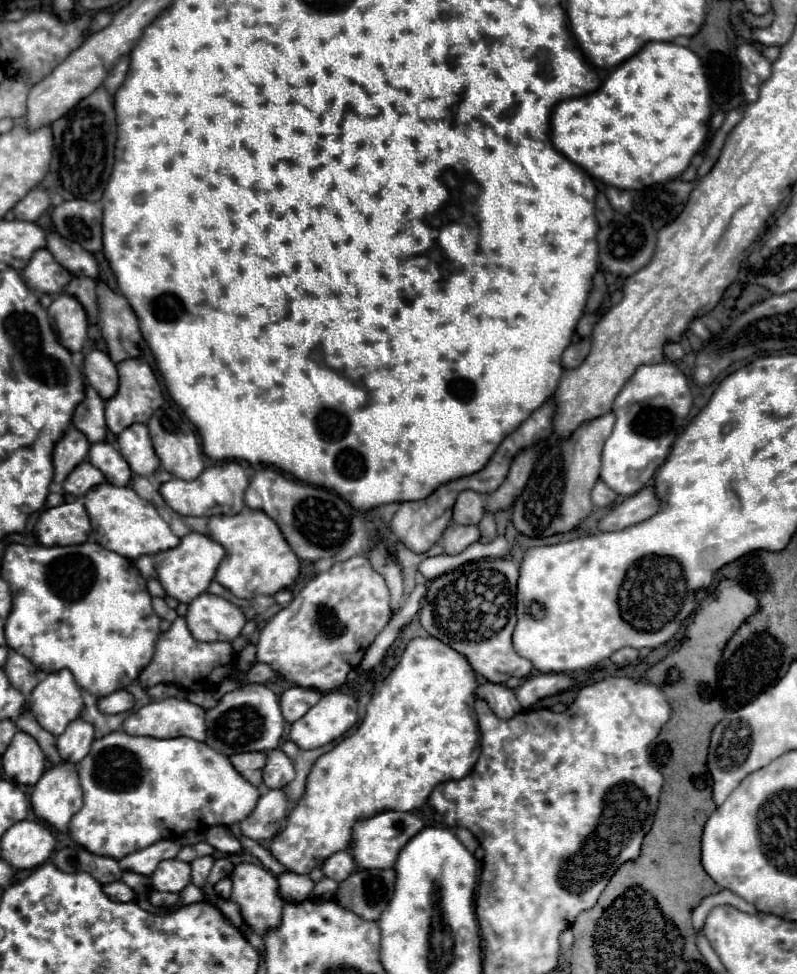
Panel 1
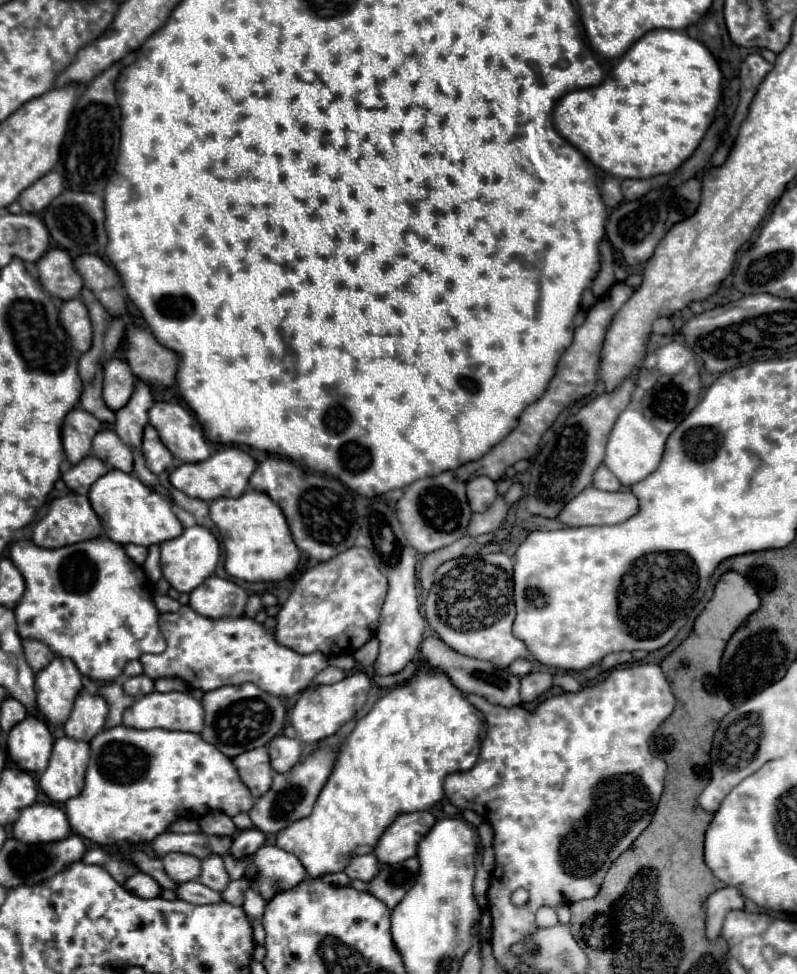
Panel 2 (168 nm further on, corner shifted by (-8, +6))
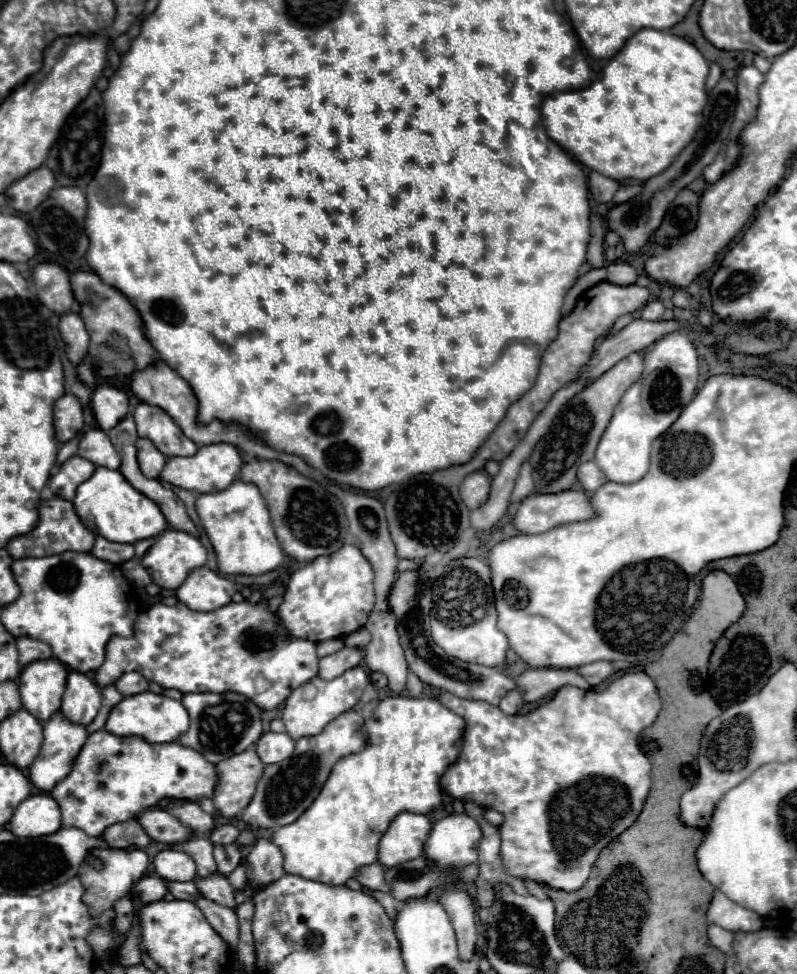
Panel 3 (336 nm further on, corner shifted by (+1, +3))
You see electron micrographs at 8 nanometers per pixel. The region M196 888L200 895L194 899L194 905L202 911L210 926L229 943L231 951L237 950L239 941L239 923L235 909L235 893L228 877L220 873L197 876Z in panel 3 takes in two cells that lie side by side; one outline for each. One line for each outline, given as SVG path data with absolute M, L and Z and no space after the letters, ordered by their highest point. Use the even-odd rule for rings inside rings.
M220 873L209 874L205 877L197 876L195 880L196 888L200 891L201 896L205 896L209 900L236 909L235 893L228 882L228 877Z
M198 895L193 902L202 911L210 926L213 926L225 942L229 943L231 951L236 951L239 941L239 923L235 909L221 906L201 895Z

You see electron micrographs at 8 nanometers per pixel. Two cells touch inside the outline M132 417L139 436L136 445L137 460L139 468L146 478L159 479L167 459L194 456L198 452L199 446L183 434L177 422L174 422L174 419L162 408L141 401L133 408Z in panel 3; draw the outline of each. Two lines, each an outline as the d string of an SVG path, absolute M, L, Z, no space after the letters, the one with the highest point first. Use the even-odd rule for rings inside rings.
M139 402L132 411L139 437L149 438L167 457L194 456L199 446L183 434L177 422L158 406Z
M139 437L137 445L137 460L142 474L146 478L159 479L167 457L158 450L149 438Z

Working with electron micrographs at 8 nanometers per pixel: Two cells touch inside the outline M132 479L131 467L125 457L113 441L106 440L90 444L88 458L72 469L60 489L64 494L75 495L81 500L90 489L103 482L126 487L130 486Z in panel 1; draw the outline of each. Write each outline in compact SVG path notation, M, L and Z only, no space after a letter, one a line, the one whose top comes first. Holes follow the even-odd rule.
M106 440L90 444L87 460L103 473L106 482L110 485L130 486L133 479L131 467L123 454L119 453L113 441Z
M86 459L72 469L60 489L64 494L75 495L81 500L90 489L94 489L96 485L102 485L103 482L106 482L103 473Z

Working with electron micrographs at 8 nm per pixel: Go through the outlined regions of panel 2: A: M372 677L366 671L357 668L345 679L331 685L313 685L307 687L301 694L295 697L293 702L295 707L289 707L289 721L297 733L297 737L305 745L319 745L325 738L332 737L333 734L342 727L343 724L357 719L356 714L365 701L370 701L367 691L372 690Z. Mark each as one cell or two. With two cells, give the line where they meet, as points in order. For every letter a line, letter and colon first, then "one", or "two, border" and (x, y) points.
A: one

